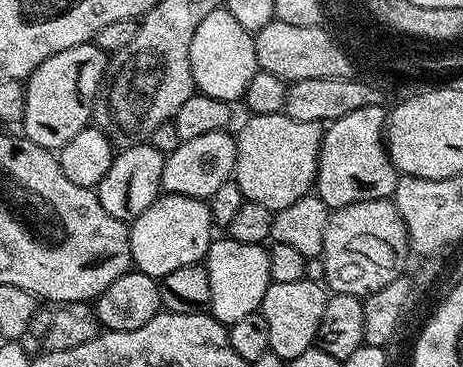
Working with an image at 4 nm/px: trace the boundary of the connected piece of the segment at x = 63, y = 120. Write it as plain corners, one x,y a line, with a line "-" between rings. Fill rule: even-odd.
93,42
71,46
41,63
24,81
27,98
23,121
25,139
50,150
59,150
71,142
71,138
90,123
106,67
106,52

